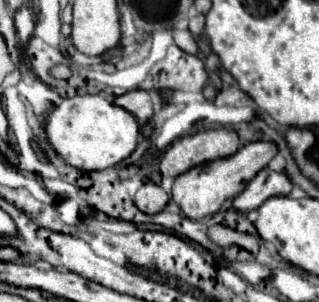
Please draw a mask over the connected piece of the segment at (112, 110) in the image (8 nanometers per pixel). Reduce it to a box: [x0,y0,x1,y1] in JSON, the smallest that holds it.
[46,94,140,172]

